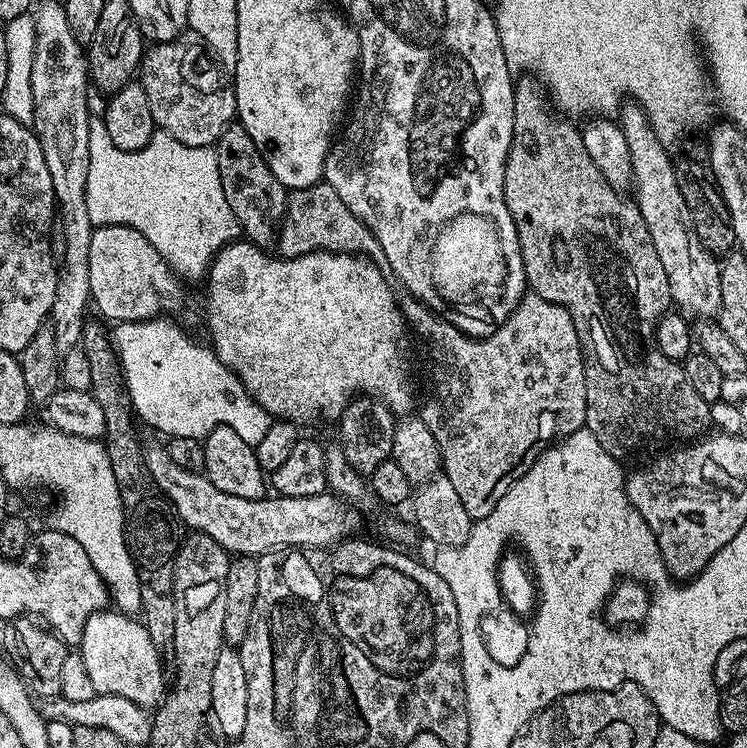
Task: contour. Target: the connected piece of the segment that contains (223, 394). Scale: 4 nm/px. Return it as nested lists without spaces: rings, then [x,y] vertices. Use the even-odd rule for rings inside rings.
[[[172,318],[126,320],[111,329],[116,359],[120,362],[120,371],[124,373],[124,385],[133,413],[141,421],[144,419],[150,427],[165,432],[168,438],[177,436],[203,441],[210,430],[218,426],[230,426],[230,430],[235,430],[242,437],[242,442],[253,446],[262,442],[266,430],[272,425],[273,417],[262,406],[258,406],[258,402],[242,386],[240,377],[235,376],[216,357],[207,343],[199,344],[194,337],[187,336],[174,321],[168,319]]]

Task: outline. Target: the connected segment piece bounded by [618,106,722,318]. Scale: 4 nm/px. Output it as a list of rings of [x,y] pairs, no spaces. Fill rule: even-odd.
[[[639,106],[631,107],[619,113],[618,123],[630,150],[634,199],[646,222],[646,230],[650,230],[650,242],[654,242],[654,250],[658,250],[662,270],[666,270],[672,304],[681,313],[693,312],[700,316],[696,318],[715,317],[722,296],[720,264],[713,253],[705,250],[694,230],[692,211],[686,207],[682,190],[678,190],[676,165],[664,149],[665,141],[652,129],[644,111]]]

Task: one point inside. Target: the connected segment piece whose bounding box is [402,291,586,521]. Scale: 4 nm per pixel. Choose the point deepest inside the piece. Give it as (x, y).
(496, 400)

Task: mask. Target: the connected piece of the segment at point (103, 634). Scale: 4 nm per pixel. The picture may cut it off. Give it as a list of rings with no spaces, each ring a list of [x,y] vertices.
[[[119,610],[95,612],[86,622],[84,633],[78,645],[78,655],[86,662],[86,672],[94,682],[97,693],[101,696],[114,694],[122,698],[130,698],[138,706],[149,710],[155,709],[166,695],[166,678],[164,682],[164,664],[162,654],[154,646],[154,638],[145,630],[143,623],[131,615]]]

